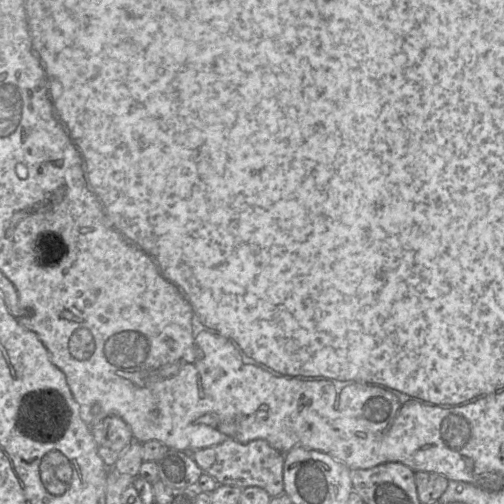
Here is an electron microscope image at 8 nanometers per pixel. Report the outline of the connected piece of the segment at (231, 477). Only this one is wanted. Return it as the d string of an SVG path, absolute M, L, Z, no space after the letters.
M227 439L217 445L189 452L203 473L212 476L220 485L263 488L272 498L284 493L284 455L264 439L246 443Z

